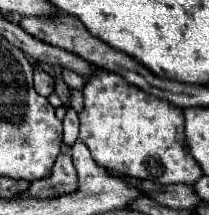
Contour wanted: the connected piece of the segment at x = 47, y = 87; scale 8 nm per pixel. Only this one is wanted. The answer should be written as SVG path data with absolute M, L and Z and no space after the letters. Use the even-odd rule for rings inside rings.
M36 71L36 73L34 73L34 89L36 89L40 95L48 97L48 95L54 93L54 79L52 79L48 73L44 73L44 71Z

